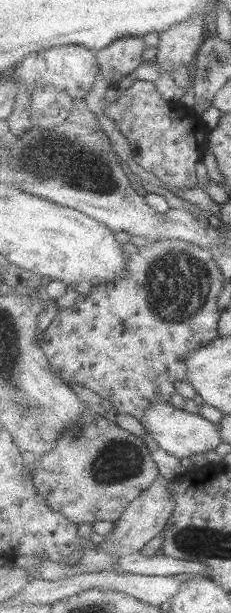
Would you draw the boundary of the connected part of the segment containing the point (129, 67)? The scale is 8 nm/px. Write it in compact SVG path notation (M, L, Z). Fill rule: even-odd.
M125 36L113 42L108 48L96 52L104 78L110 83L113 74L131 74L141 63L145 54L143 36Z

